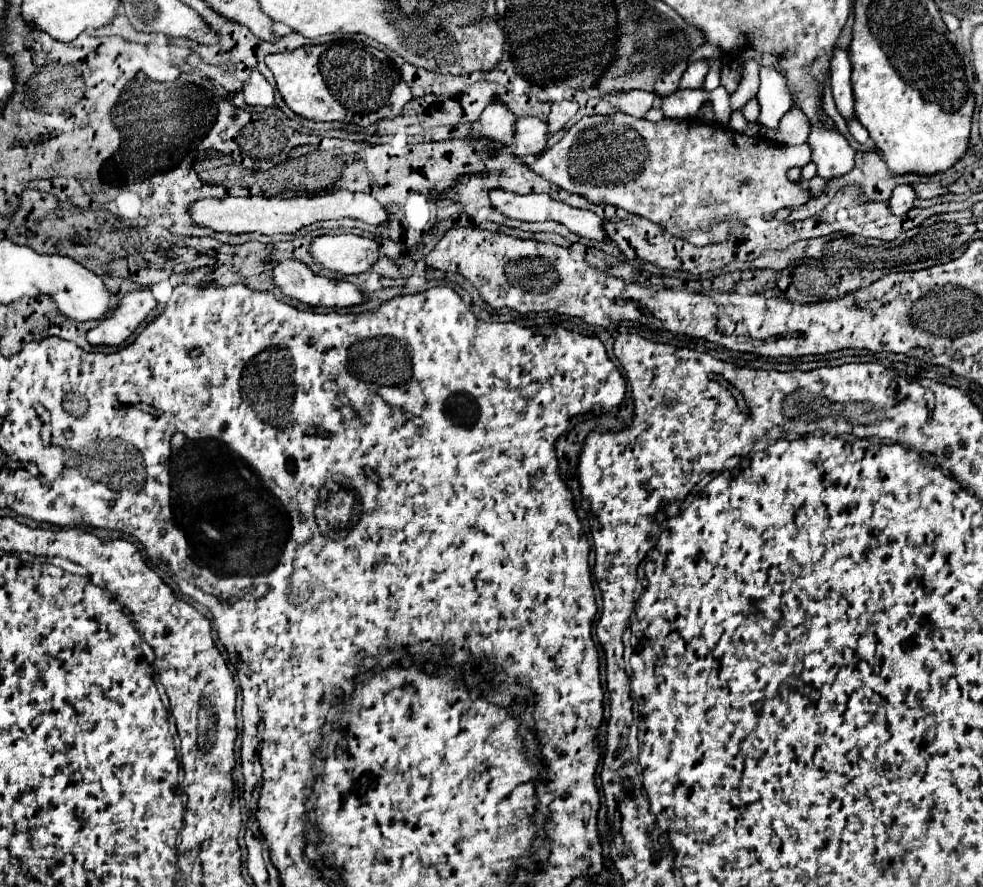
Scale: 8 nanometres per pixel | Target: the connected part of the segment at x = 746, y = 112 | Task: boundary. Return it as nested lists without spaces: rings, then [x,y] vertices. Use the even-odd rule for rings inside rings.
[[[749,99],[749,101],[741,107],[741,113],[743,113],[743,117],[745,117],[747,121],[757,121],[757,117],[759,117],[759,103],[757,103],[757,99]]]

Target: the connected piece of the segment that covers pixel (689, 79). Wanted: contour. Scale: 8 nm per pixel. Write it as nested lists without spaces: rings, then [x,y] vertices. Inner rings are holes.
[[[703,59],[693,61],[693,63],[689,63],[679,87],[681,89],[701,89],[707,73],[709,73],[709,61],[703,61]]]

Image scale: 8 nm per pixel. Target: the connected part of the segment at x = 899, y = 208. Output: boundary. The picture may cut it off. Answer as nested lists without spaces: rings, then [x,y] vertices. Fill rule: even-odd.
[[[899,185],[895,187],[893,191],[893,197],[889,201],[889,209],[895,213],[895,215],[905,215],[913,209],[913,201],[915,201],[915,191],[911,185]]]

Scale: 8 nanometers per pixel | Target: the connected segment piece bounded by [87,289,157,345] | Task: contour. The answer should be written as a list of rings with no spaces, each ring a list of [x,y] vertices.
[[[149,289],[131,291],[121,297],[119,305],[99,321],[95,329],[87,331],[91,345],[119,345],[123,343],[155,309],[157,301]]]

